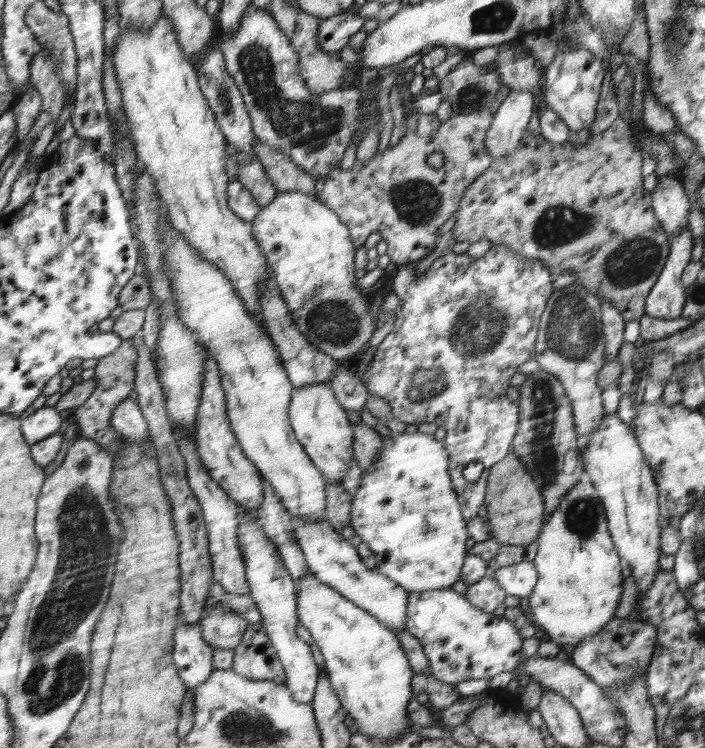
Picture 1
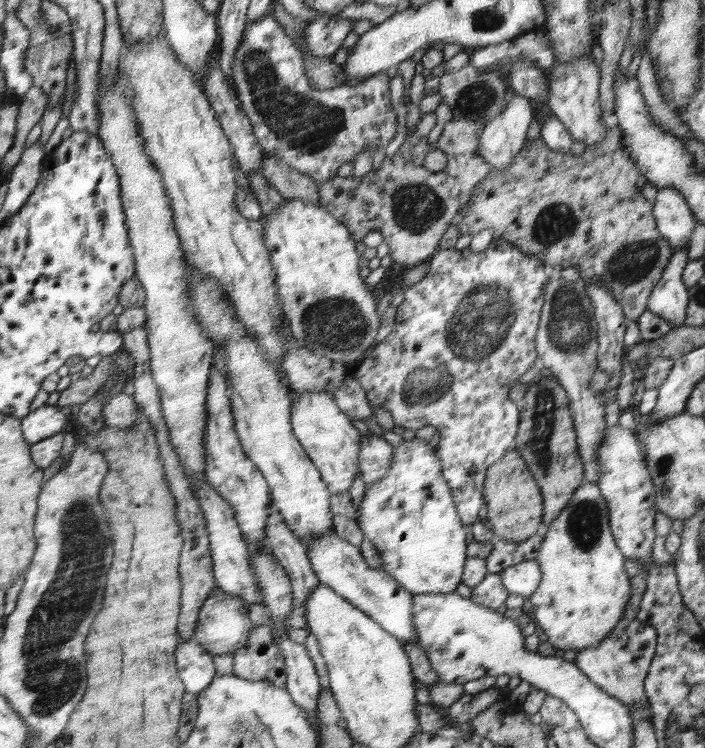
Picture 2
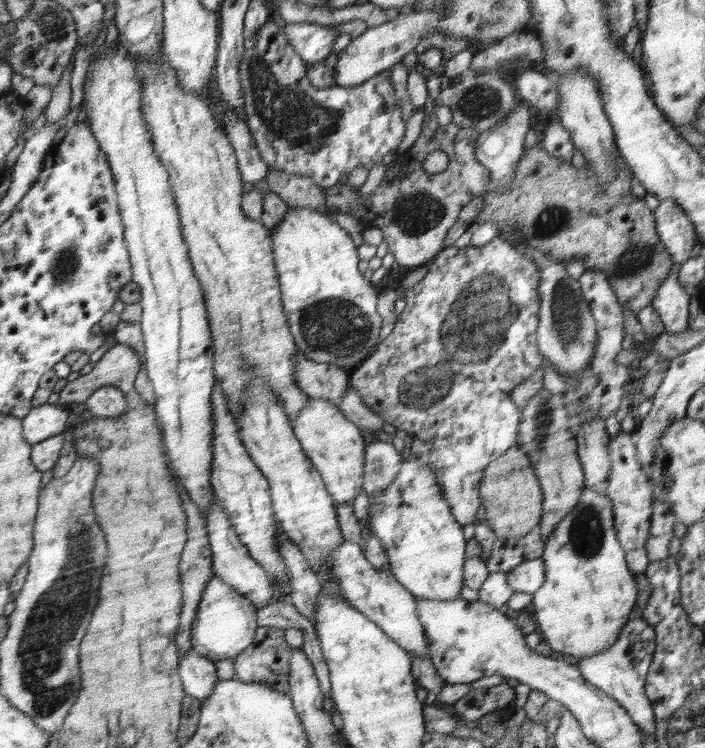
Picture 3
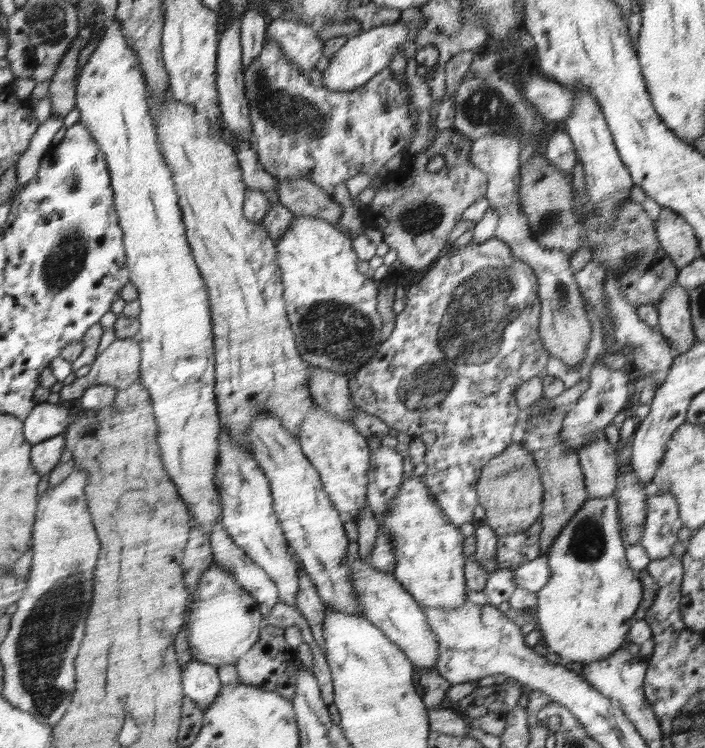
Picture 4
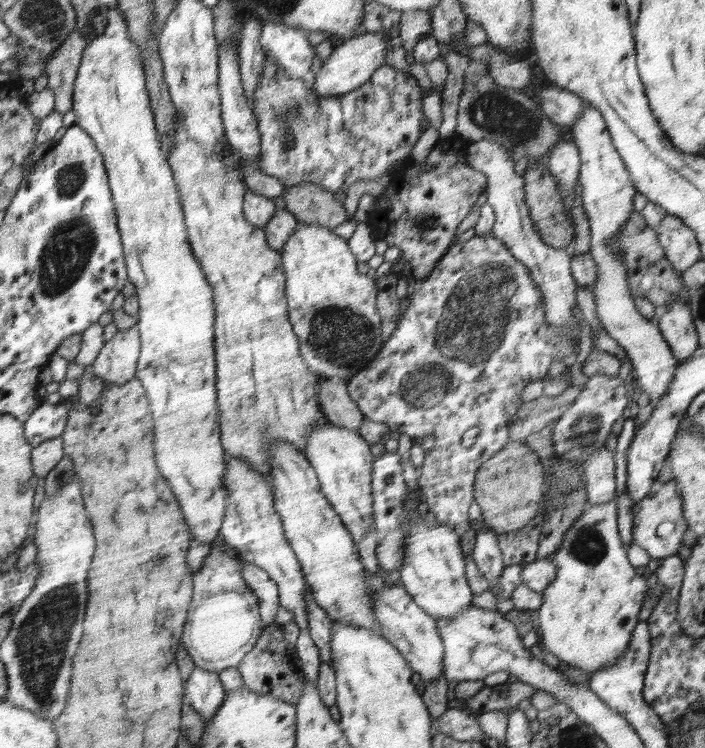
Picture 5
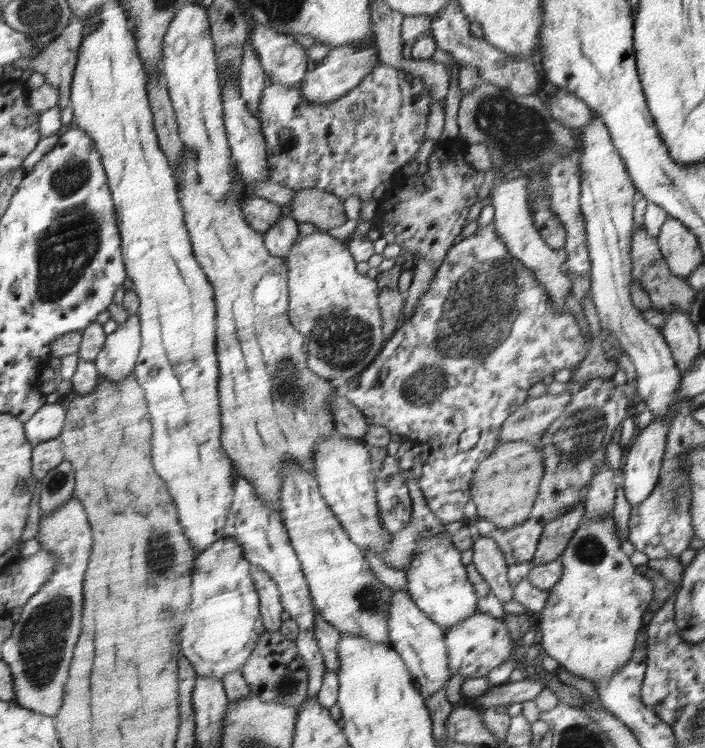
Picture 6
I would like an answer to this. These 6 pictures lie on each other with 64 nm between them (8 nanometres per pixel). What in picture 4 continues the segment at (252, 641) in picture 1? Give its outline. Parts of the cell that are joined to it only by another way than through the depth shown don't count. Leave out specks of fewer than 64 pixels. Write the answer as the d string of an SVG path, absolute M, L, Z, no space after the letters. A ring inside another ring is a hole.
M264 625L258 642L234 665L240 683L274 691L280 693L280 696L287 697L288 700L293 700L296 696L297 682L299 682L299 658L297 647L290 646L284 634L284 628Z

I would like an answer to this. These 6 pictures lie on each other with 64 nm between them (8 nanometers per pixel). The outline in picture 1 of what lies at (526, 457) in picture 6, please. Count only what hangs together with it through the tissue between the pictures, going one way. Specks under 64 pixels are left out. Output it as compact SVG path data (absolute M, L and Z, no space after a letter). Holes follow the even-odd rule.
M514 453L491 467L484 504L487 506L492 537L501 545L528 546L539 535L546 519L546 502L543 501L542 490Z

